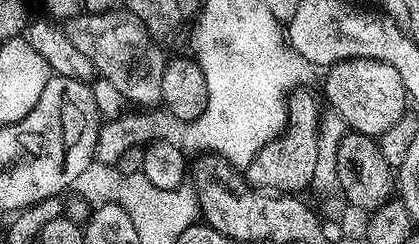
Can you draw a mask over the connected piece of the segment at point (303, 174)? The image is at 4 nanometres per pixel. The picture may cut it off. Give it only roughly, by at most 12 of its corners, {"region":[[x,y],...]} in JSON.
{"region":[[302,87],[284,132],[243,170],[251,188],[296,195],[315,182],[322,122]]}

